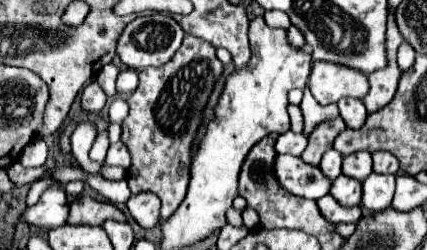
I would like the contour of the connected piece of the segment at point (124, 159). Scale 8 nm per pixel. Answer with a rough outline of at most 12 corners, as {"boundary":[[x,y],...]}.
{"boundary":[[123,142],[111,144],[105,164],[129,168],[131,156]]}

